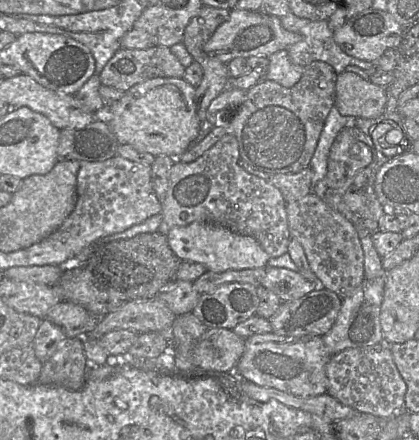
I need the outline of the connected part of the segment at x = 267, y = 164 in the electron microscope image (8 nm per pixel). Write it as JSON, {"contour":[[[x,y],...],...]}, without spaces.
{"contour":[[[315,61],[305,67],[301,79],[290,88],[265,80],[247,91],[246,100],[230,123],[211,128],[195,146],[176,160],[192,162],[202,156],[226,135],[234,135],[241,160],[264,173],[297,173],[310,166],[326,118],[335,106],[338,73],[326,62]]]}

